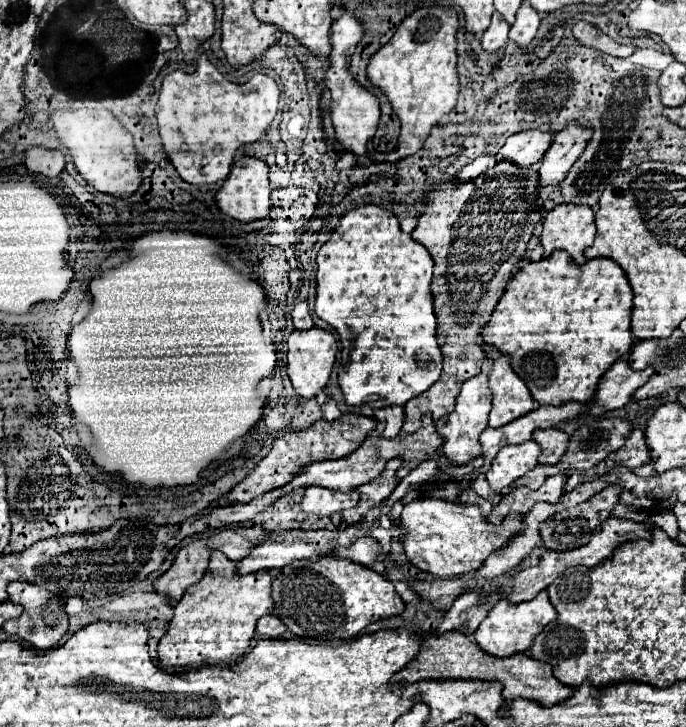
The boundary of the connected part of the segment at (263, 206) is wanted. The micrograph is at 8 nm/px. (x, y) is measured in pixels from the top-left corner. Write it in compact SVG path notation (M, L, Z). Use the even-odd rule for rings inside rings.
M242 155L236 159L228 179L224 181L222 189L216 193L218 207L238 219L238 221L254 221L268 215L270 209L270 183L268 183L268 165L262 159L256 159L252 155Z

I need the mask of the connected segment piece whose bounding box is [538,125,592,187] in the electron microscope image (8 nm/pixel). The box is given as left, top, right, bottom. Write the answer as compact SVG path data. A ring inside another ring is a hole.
M570 125L556 133L550 149L540 161L540 187L546 187L554 181L562 181L568 169L576 163L576 159L584 153L588 141L592 139L590 127Z

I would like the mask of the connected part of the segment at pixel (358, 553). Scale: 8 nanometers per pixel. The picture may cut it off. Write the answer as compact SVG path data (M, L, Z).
M360 537L354 545L344 547L340 551L332 551L332 555L356 561L356 563L366 565L366 567L372 567L382 557L382 547L374 537Z

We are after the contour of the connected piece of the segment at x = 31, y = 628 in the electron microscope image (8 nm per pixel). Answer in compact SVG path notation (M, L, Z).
M24 583L24 593L22 595L14 595L12 593L12 603L22 605L24 613L20 615L20 619L8 621L2 629L8 635L16 635L22 641L30 643L36 651L52 649L62 639L62 635L68 631L68 615L64 611L64 599L60 595L44 591L44 587L40 587L40 585L28 585L28 583Z

